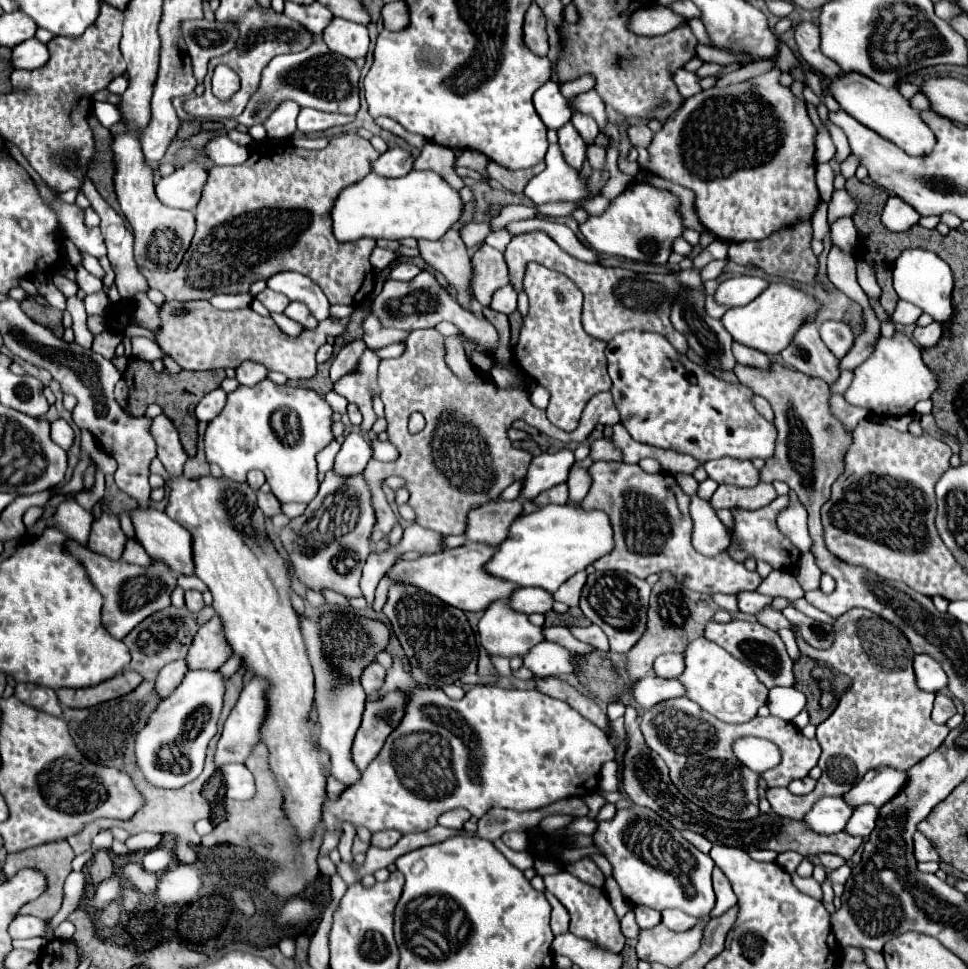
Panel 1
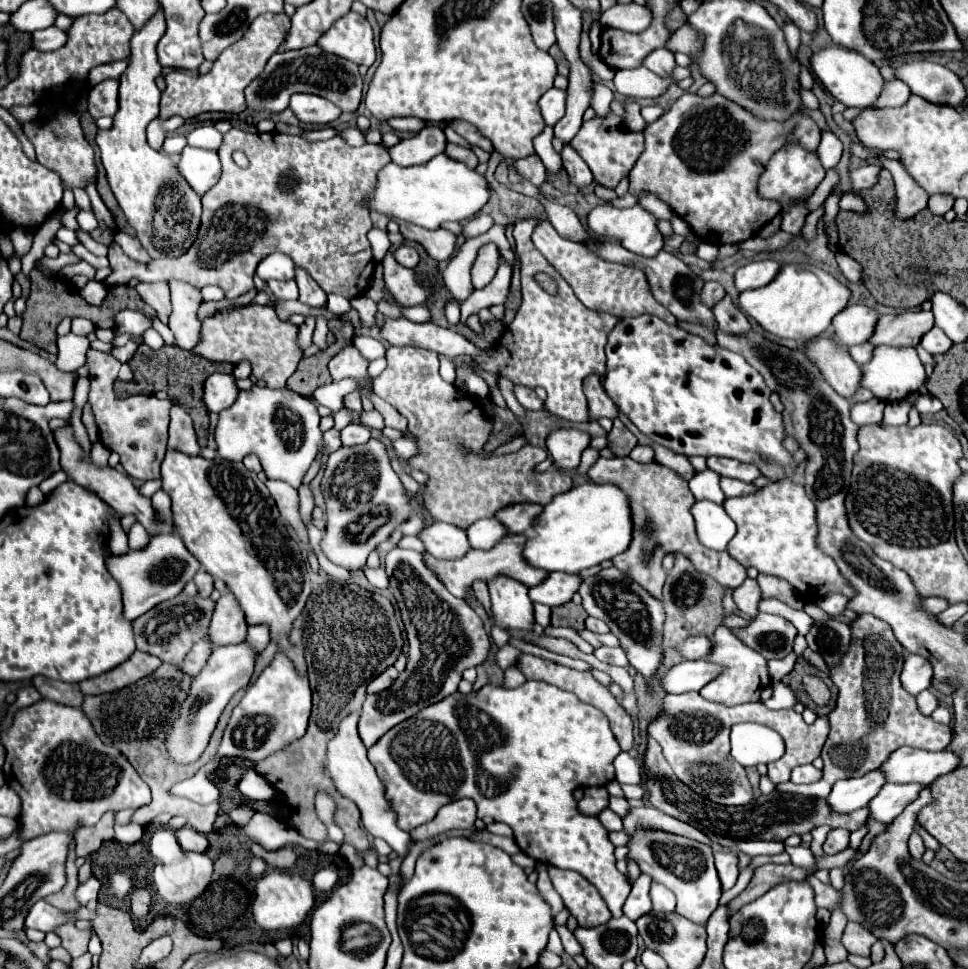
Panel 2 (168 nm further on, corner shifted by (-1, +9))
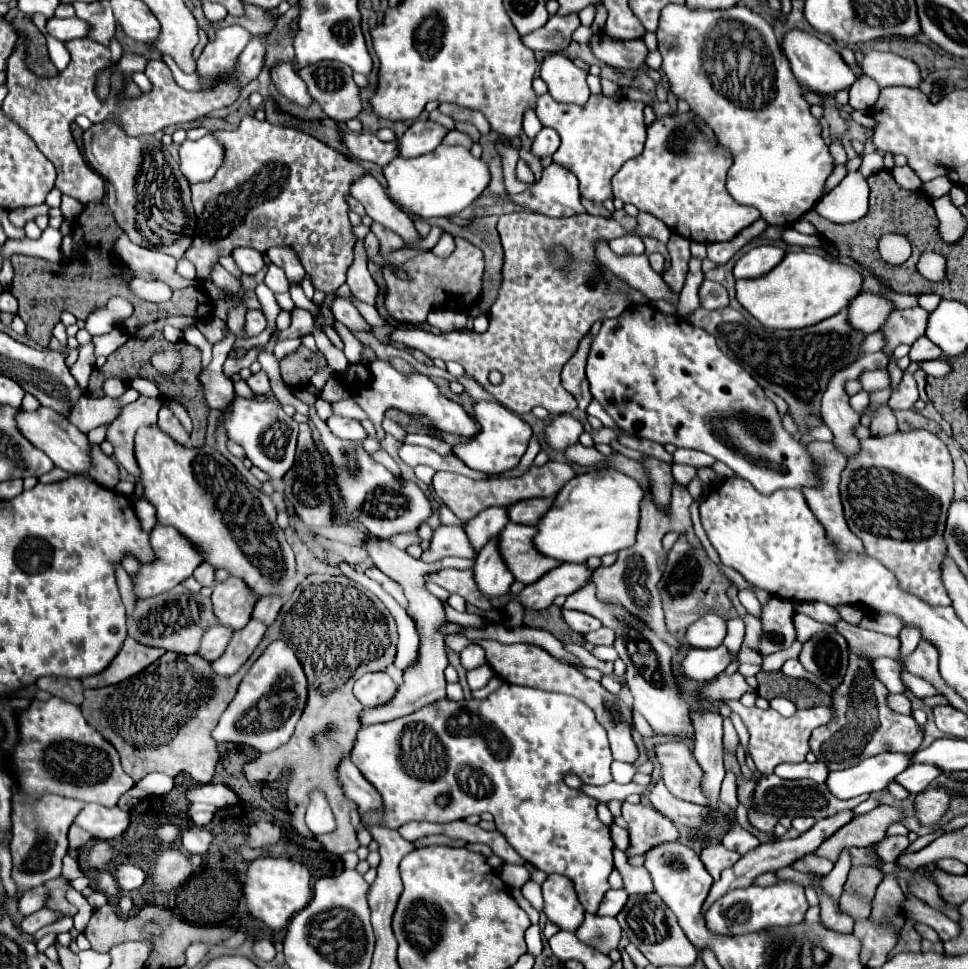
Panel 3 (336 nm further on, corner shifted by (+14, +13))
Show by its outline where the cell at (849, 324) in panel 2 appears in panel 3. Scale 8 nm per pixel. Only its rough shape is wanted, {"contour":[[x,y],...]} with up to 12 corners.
{"contour":[[861,292],[849,304],[849,324],[881,330],[895,310],[881,294]]}

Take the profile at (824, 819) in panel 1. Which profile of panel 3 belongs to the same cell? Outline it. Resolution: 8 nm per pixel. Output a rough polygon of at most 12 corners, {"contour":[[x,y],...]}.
{"contour":[[877,754],[831,772],[829,790],[855,798],[887,788],[911,766],[909,754]]}

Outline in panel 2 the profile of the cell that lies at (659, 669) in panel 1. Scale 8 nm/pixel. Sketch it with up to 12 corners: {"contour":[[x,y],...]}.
{"contour":[[690,636],[678,648],[684,660],[700,660],[710,652],[710,638]]}

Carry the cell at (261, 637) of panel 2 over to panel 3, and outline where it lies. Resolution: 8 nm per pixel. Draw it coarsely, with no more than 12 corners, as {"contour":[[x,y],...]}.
{"contour":[[265,596],[253,608],[253,618],[273,624],[283,606],[281,596]]}

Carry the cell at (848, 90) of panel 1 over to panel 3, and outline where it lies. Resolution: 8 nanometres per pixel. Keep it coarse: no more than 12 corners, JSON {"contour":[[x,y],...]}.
{"contour":[[789,30],[781,50],[797,82],[831,96],[855,82],[827,42]]}

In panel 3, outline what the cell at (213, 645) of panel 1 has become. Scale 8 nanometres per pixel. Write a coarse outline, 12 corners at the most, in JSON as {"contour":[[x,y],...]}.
{"contour":[[229,576],[211,600],[219,622],[241,630],[259,598]]}

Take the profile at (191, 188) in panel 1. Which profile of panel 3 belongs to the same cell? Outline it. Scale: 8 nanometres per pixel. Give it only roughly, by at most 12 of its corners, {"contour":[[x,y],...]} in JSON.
{"contour":[[209,132],[179,148],[191,184],[211,180],[225,148]]}

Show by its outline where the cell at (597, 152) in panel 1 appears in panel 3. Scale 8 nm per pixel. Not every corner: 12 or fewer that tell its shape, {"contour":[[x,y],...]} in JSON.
{"contour":[[591,94],[537,98],[561,146],[553,162],[583,198],[605,202],[613,174],[641,154],[643,102]]}

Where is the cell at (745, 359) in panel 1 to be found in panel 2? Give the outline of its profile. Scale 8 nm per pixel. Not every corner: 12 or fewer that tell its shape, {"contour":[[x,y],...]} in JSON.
{"contour":[[730,296],[714,306],[720,330],[740,336],[752,330]]}

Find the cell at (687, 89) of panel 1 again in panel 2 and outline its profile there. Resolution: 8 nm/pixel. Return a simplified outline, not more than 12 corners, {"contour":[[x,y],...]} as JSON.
{"contour":[[654,50],[644,66],[672,78],[676,62],[670,50]]}

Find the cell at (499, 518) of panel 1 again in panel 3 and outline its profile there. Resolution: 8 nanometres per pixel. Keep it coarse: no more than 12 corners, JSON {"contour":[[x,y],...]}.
{"contour":[[529,498],[509,506],[509,520],[535,526],[553,498]]}

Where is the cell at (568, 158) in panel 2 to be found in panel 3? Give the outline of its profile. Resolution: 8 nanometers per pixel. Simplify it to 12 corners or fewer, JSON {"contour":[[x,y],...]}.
{"contour":[[559,164],[521,194],[483,194],[479,204],[511,202],[549,218],[587,212],[575,174]]}

